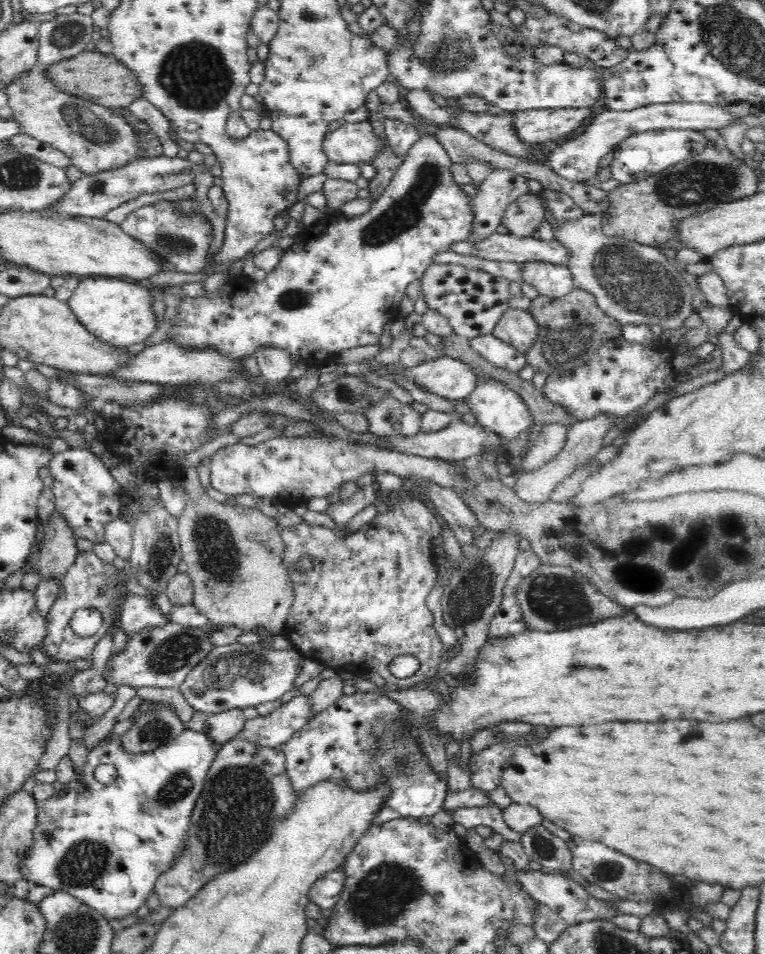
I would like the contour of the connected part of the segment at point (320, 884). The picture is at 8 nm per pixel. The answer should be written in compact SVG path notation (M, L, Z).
M338 866L336 870L326 872L326 875L318 879L314 887L310 888L309 901L314 902L321 909L334 908L340 900L344 883L343 867Z

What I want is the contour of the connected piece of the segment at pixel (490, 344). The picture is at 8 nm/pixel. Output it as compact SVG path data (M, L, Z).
M493 334L469 339L470 346L497 368L518 373L527 366L526 355Z

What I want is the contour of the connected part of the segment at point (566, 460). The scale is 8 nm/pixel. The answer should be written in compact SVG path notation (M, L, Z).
M600 415L594 416L590 420L578 421L570 426L564 449L551 462L534 472L523 473L518 477L518 482L513 488L518 498L528 504L550 500L550 496L558 484L572 476L572 472L586 465L587 461L590 461L601 451L604 435L615 427L616 420L620 420L620 418L615 415Z

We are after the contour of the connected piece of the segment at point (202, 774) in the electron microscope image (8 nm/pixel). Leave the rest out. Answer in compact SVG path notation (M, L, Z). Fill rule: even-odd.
M132 718L117 721L112 730L112 740L100 742L88 754L82 770L82 792L60 791L58 800L52 800L50 793L48 800L37 803L37 825L33 830L33 841L19 862L19 872L24 880L33 885L48 886L55 891L69 892L109 921L135 915L138 908L146 905L150 892L155 890L158 876L166 872L184 850L192 812L217 753L206 732L189 729L185 729L181 736L168 745L153 751L126 751L120 736L130 730L131 724ZM99 764L112 764L116 768L117 777L112 783L103 784L94 777L94 769Z

